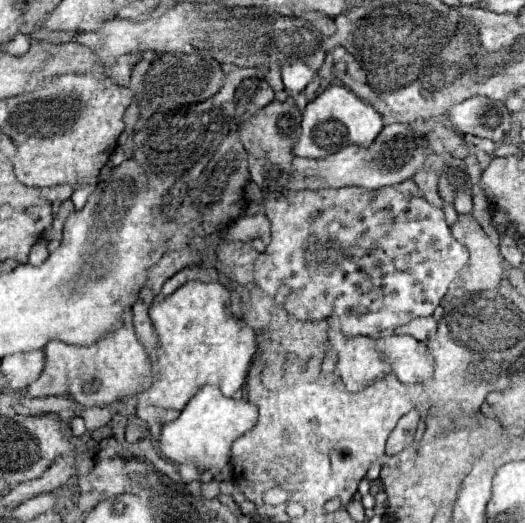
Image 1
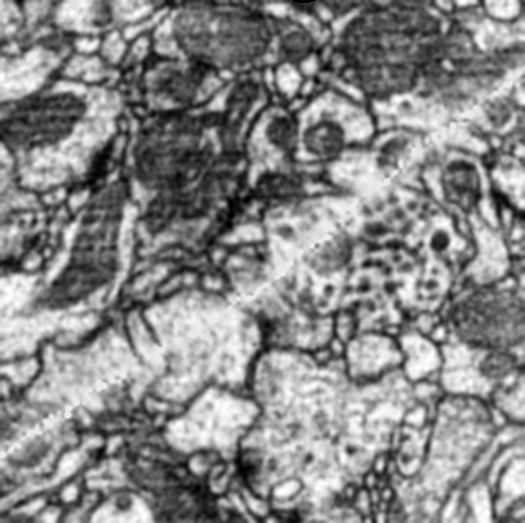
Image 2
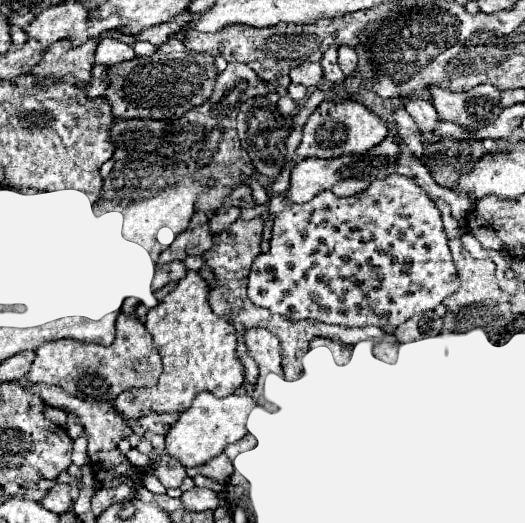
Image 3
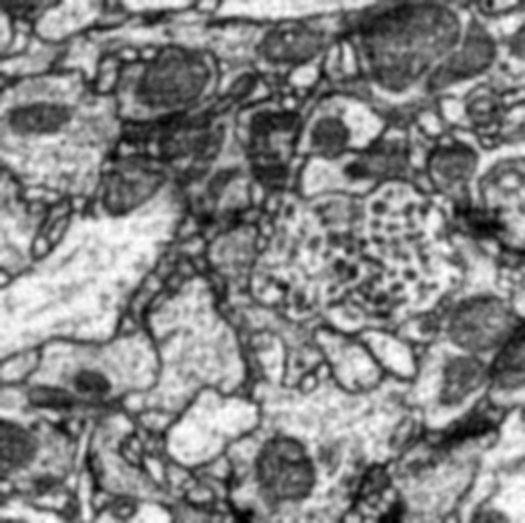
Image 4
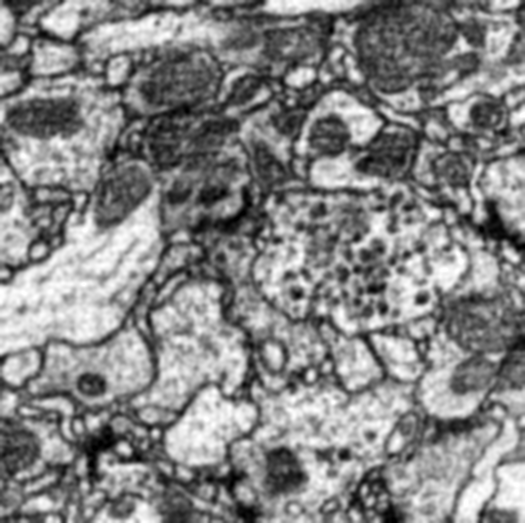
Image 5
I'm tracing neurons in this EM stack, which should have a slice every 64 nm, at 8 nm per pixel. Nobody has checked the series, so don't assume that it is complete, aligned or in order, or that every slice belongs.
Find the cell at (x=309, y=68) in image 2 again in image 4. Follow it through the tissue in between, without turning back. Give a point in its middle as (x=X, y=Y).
(x=426, y=49)

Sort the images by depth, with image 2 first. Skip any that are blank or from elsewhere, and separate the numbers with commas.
2, 1, 5, 4, 3

